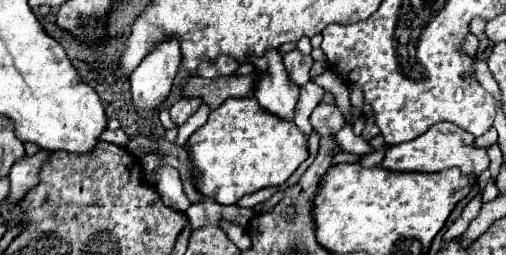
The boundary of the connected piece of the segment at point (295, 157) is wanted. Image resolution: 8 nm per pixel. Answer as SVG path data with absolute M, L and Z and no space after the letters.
M255 97L225 99L221 107L211 111L209 121L185 141L181 151L185 161L195 171L197 189L203 195L213 197L221 205L235 205L243 195L255 193L269 185L283 185L293 175L293 171L307 159L305 137L297 129L297 125L291 121L283 121L277 115L271 115L257 103Z

